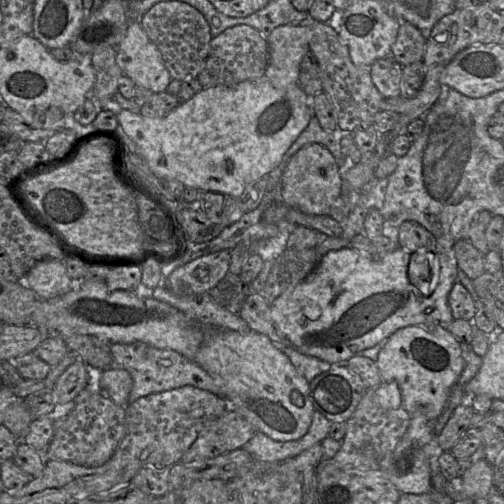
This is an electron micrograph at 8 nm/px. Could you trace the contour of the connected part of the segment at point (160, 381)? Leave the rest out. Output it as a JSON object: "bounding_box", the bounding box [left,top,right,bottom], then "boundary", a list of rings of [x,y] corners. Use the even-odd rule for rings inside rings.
{"bounding_box":[109,342,221,404],"boundary":[[[144,342],[109,343],[109,345],[114,367],[128,371],[133,380],[128,404],[150,394],[170,391],[183,386],[193,386],[221,396],[221,390],[214,378],[197,363],[177,351],[159,349]]]}

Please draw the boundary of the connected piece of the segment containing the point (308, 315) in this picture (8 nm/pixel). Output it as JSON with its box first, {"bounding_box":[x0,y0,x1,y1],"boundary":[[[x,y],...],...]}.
{"bounding_box":[270,247,459,365],"boundary":[[[350,247],[331,250],[321,257],[306,279],[288,288],[273,301],[270,305],[271,318],[291,346],[300,353],[314,356],[332,365],[346,364],[350,358],[384,342],[400,328],[449,325],[454,319],[448,297],[453,285],[458,281],[459,271],[455,257],[451,259],[444,252],[435,253],[435,260],[440,267],[439,281],[433,293],[423,297],[415,291],[408,278],[407,267],[411,254],[398,247],[383,258],[376,259]]]}

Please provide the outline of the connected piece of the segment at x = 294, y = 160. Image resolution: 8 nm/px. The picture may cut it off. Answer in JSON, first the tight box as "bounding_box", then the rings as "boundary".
{"bounding_box":[281,143,342,215],"boundary":[[[310,143],[299,149],[288,161],[281,178],[281,194],[285,204],[307,214],[329,215],[341,194],[342,177],[336,159],[321,144]]]}

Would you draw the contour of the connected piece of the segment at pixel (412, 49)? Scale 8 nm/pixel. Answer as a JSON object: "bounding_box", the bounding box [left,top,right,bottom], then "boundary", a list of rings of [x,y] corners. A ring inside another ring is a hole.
{"bounding_box":[391,22,427,67],"boundary":[[[401,22],[391,54],[402,67],[405,67],[423,60],[427,39],[416,26]]]}

